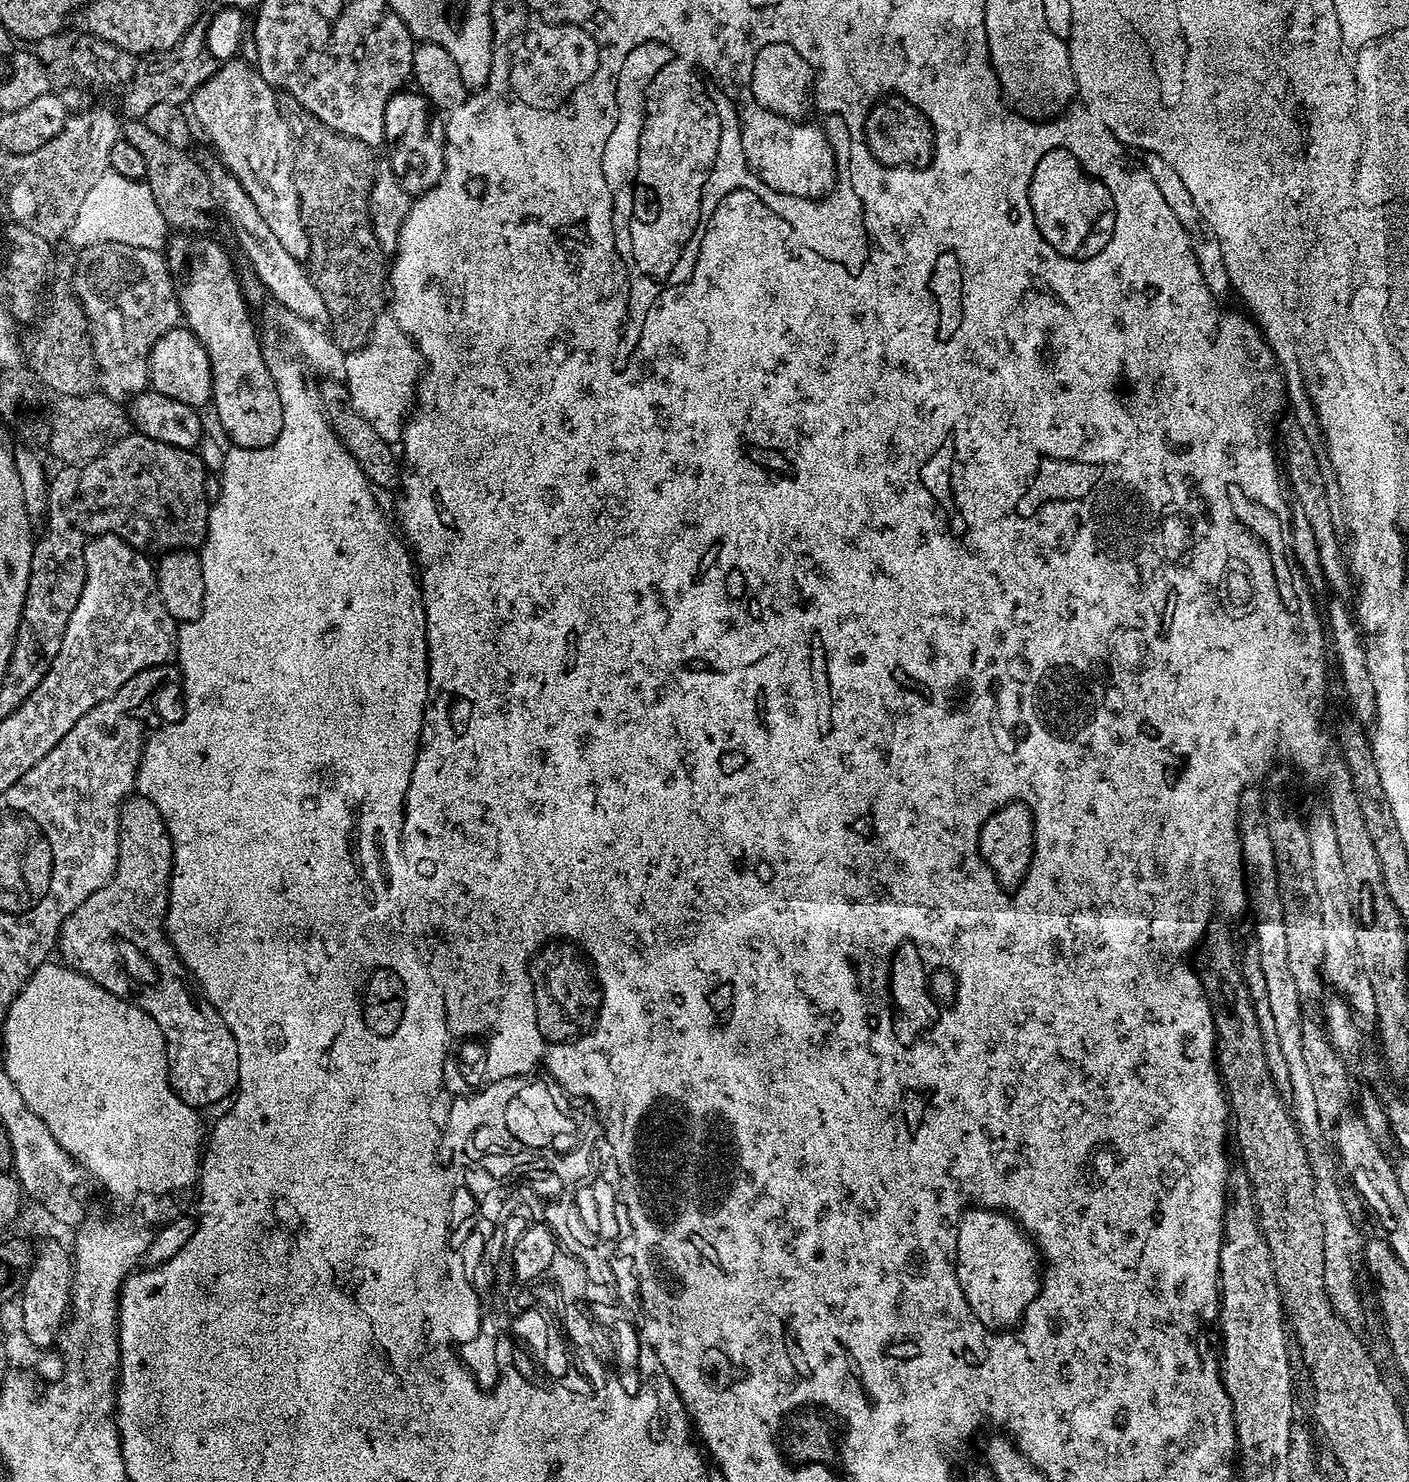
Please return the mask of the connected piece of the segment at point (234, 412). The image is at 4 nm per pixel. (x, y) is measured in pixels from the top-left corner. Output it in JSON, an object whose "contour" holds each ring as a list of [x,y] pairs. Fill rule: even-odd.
{"contour":[[[188,238],[184,244],[184,269],[181,270],[180,276],[178,272],[180,285],[176,289],[176,298],[180,301],[180,314],[186,327],[208,351],[212,371],[210,404],[211,407],[216,407],[221,430],[232,439],[231,443],[237,448],[265,448],[276,441],[282,430],[282,402],[278,398],[274,378],[264,361],[261,337],[256,337],[256,330],[252,326],[248,314],[250,305],[240,289],[237,269],[232,269],[232,260],[218,241],[204,239],[208,238]]]}

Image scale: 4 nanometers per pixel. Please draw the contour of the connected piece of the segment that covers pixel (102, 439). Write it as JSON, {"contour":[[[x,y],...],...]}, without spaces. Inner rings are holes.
{"contour":[[[96,390],[83,396],[60,396],[48,420],[48,448],[61,465],[84,464],[102,454],[115,440],[129,435],[130,421],[125,405]]]}

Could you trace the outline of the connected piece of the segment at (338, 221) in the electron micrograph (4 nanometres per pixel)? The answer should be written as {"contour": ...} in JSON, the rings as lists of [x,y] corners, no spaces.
{"contour":[[[277,95],[276,105],[292,116],[292,128],[296,128],[290,158],[296,162],[294,190],[300,199],[302,226],[306,226],[306,238],[310,238],[307,273],[326,304],[326,324],[330,335],[341,352],[347,354],[362,347],[372,323],[386,308],[386,256],[379,250],[368,213],[368,196],[376,176],[378,158],[372,153],[375,152],[373,145],[330,130],[321,120],[311,116],[293,96]]]}

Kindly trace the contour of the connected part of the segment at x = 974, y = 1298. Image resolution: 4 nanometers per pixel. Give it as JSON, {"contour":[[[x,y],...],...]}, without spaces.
{"contour":[[[974,1206],[965,1212],[959,1222],[956,1243],[956,1280],[962,1286],[967,1304],[985,1328],[999,1331],[1017,1325],[1023,1319],[1030,1302],[1040,1292],[1042,1258],[1035,1241],[1006,1212]]]}

